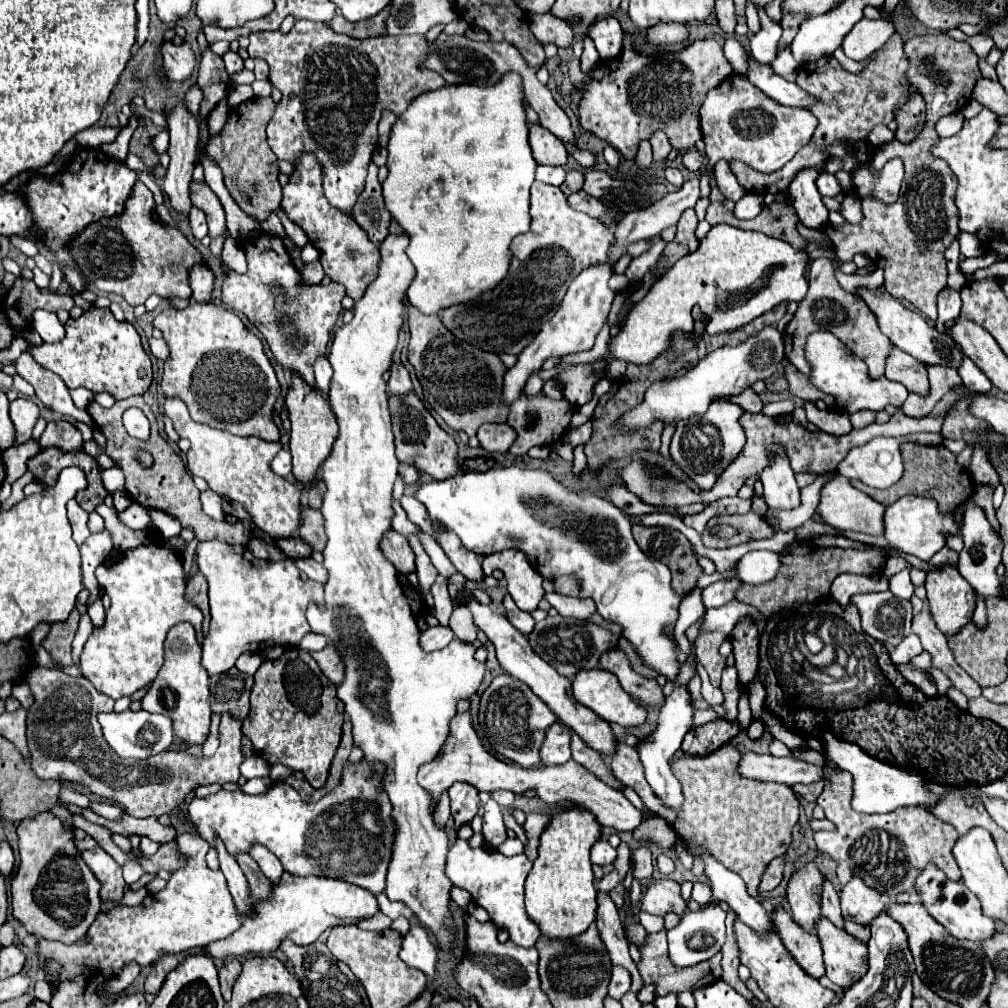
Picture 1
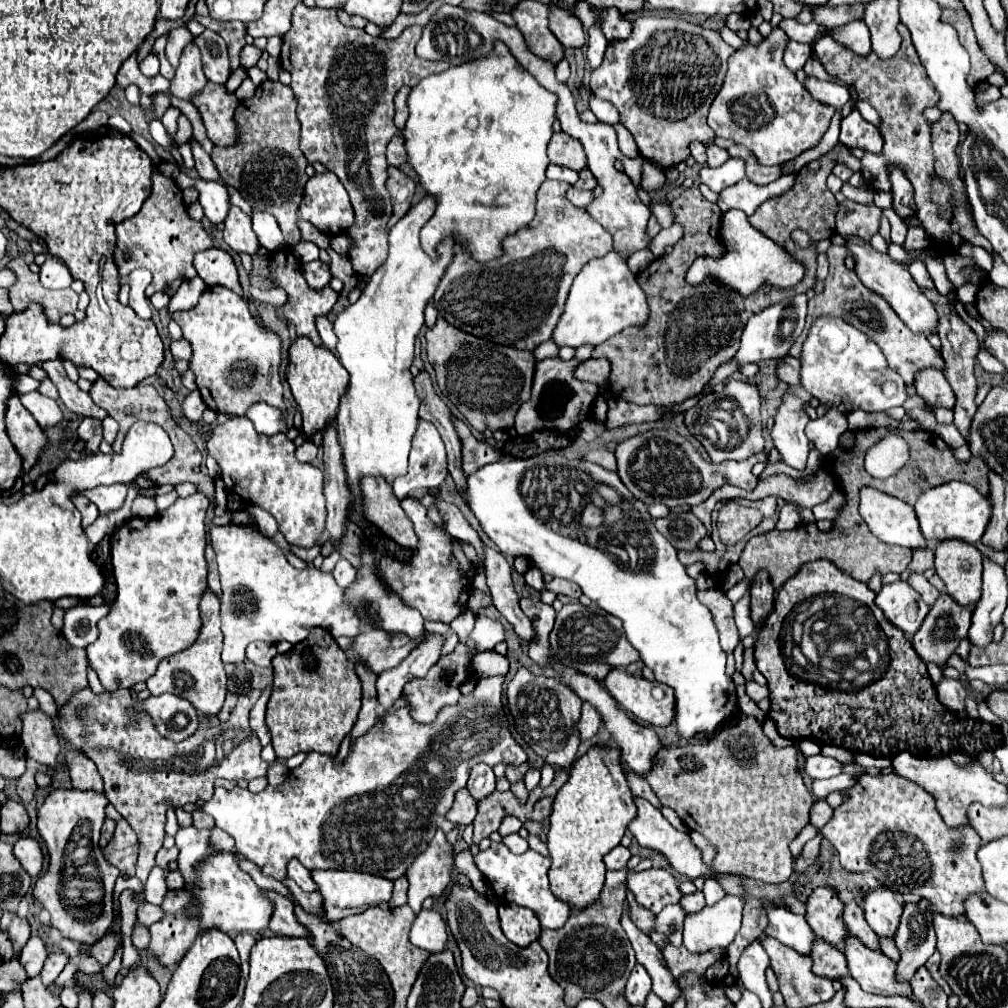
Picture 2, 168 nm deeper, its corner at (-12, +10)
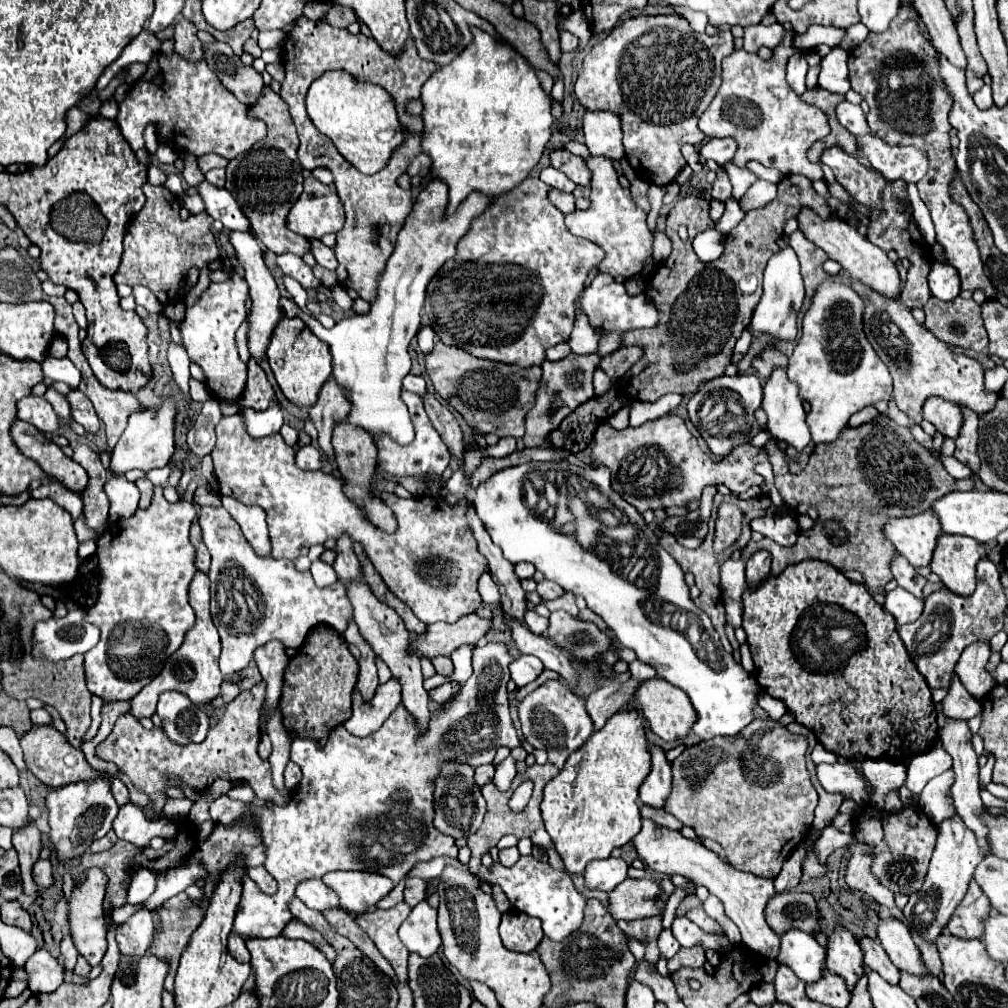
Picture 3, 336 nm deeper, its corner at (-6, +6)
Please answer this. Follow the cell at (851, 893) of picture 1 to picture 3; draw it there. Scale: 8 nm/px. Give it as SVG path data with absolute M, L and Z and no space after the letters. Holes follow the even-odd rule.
M884 917L876 925L876 939L882 943L890 961L912 975L926 975L920 961L920 951L912 941L908 927L896 917Z

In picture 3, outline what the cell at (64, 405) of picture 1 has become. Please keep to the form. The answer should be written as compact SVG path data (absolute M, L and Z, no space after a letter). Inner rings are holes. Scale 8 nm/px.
M72 389L68 395L66 395L68 403L70 403L70 409L72 409L72 419L76 423L80 423L88 433L94 433L100 429L100 419L92 407L92 403L78 391L78 389Z

